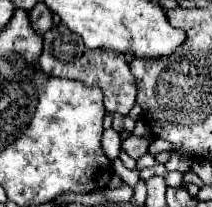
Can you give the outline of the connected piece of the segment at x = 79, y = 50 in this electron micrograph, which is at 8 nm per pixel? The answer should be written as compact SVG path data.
M63 24L53 26L49 32L43 34L43 54L39 58L39 64L41 64L41 70L49 76L79 80L87 86L99 86L105 94L107 112L119 112L127 116L127 112L135 104L135 94L137 94L135 76L131 74L125 58L115 54L103 54L101 50L87 50L79 34L67 30L67 26Z

